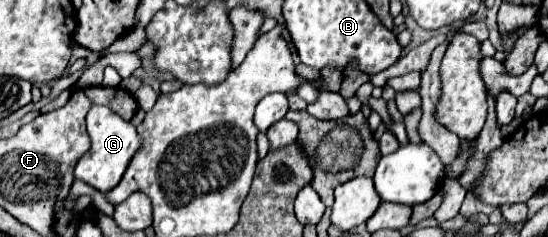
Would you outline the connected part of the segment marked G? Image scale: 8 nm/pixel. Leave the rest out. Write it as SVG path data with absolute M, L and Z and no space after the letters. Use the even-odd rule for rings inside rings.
M94 105L88 111L88 135L92 139L92 147L90 151L78 161L76 165L76 179L92 185L94 189L98 189L100 193L108 193L110 189L114 189L118 185L118 181L122 179L130 159L134 157L134 153L140 149L142 139L136 131L136 127L130 121L124 121L120 115L116 115L112 109L104 107L104 105Z

